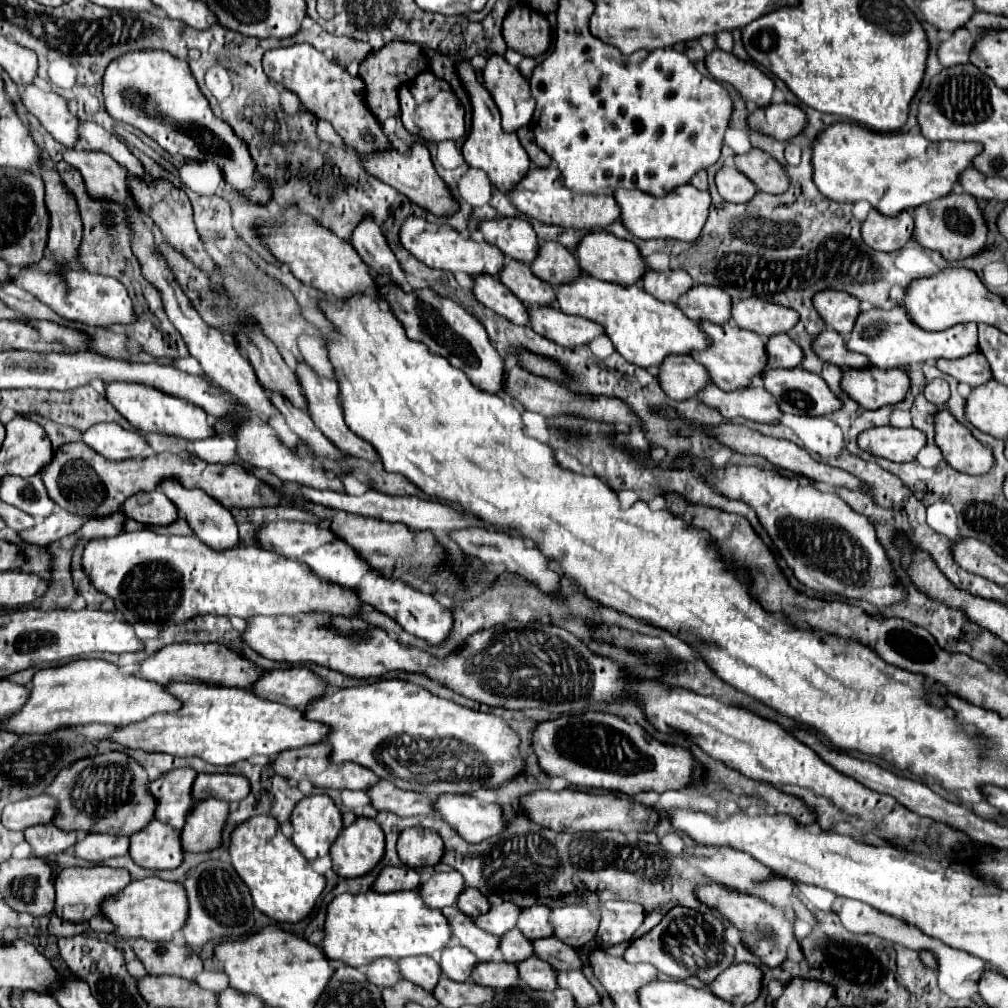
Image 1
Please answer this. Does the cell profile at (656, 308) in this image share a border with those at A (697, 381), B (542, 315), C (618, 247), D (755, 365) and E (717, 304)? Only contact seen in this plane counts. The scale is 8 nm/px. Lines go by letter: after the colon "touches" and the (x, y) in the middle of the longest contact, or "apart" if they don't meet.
A: touches (674, 355)
B: touches (582, 317)
C: touches (609, 281)
D: touches (708, 337)
E: touches (686, 314)

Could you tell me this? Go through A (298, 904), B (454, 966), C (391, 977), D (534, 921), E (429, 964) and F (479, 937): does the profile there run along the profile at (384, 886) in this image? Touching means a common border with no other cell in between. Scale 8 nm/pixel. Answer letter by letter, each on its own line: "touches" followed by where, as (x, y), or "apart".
A: apart
B: apart
C: apart
D: apart
E: apart
F: apart

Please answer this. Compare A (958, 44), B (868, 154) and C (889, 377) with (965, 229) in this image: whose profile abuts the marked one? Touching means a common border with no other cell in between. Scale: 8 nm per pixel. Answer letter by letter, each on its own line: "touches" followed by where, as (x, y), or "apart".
A: apart
B: touches (933, 200)
C: apart

